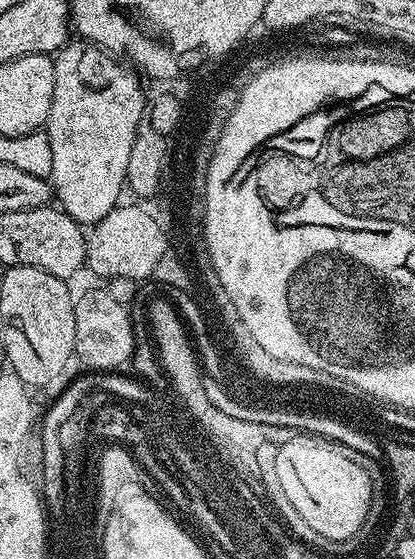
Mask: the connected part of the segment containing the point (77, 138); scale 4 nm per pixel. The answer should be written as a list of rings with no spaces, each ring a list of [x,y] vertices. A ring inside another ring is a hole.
[[[71,41],[66,44],[54,56],[55,76],[53,77],[53,105],[49,109],[49,117],[45,124],[45,130],[49,137],[49,145],[53,148],[53,169],[49,180],[54,198],[58,206],[69,217],[73,217],[80,225],[94,225],[100,223],[114,207],[120,206],[119,194],[124,194],[129,169],[129,153],[133,150],[133,137],[137,133],[137,125],[143,116],[145,98],[143,99],[143,87],[139,84],[140,76],[130,66],[124,65],[118,58],[112,57],[102,47],[86,41]]]

